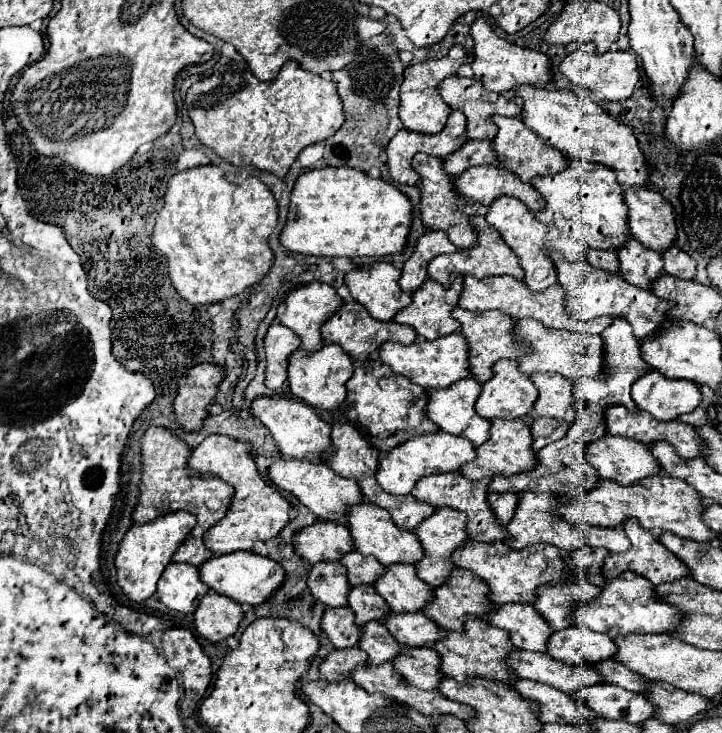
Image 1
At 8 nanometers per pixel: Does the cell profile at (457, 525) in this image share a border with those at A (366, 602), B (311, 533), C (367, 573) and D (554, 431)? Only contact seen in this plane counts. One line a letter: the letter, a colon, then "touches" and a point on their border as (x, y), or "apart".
A: apart
B: apart
C: apart
D: apart

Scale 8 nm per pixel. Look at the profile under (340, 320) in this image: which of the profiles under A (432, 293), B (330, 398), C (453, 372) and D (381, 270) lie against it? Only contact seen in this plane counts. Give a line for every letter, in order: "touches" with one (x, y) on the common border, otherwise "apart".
A: touches (409, 326)
B: touches (341, 348)
C: touches (398, 343)
D: touches (370, 314)

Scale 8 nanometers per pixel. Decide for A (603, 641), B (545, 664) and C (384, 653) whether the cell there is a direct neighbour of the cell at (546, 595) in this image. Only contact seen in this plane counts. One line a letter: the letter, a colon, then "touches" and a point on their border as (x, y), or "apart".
A: touches (564, 628)
B: apart
C: apart

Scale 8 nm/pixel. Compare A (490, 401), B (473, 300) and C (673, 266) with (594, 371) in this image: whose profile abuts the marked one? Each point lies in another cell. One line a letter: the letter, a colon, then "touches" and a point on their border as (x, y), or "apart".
A: touches (520, 368)
B: touches (550, 327)
C: apart

